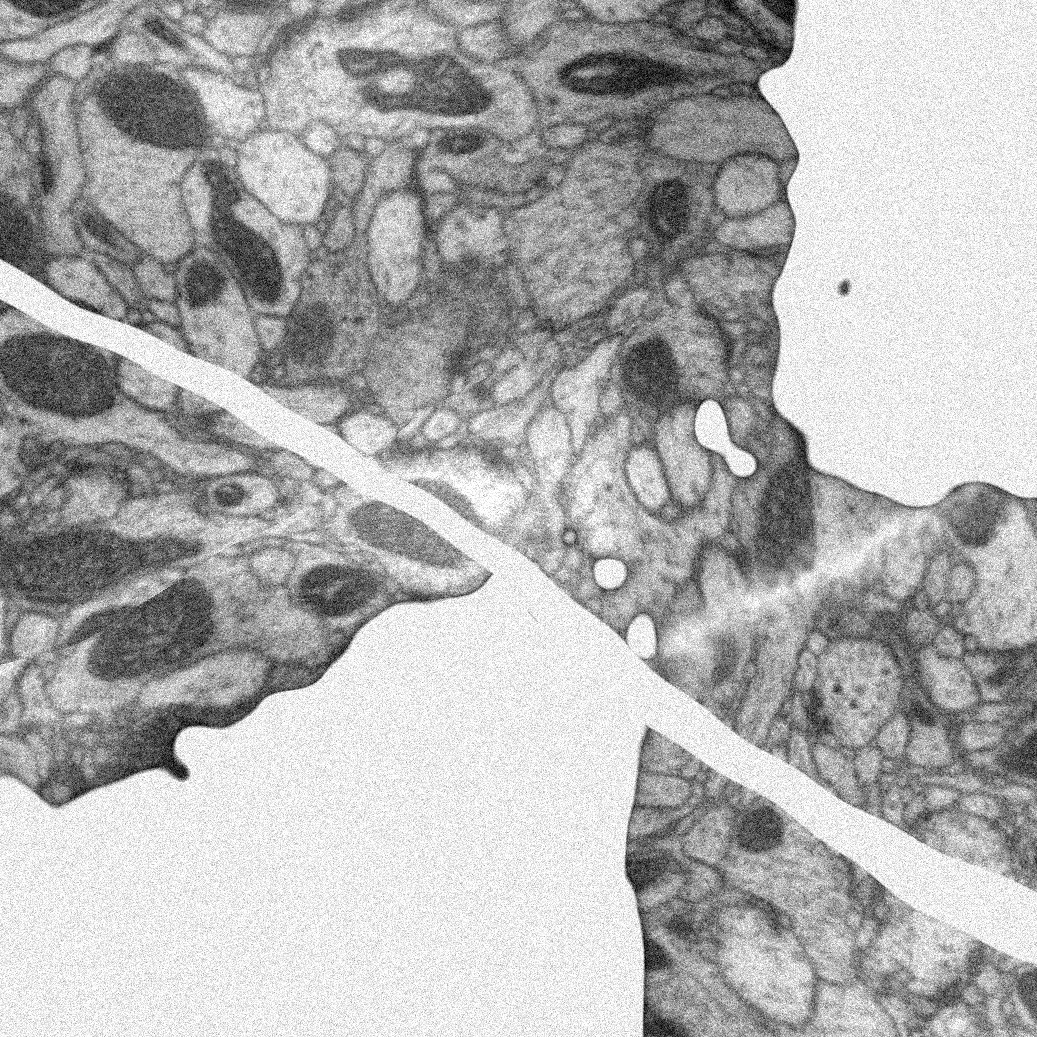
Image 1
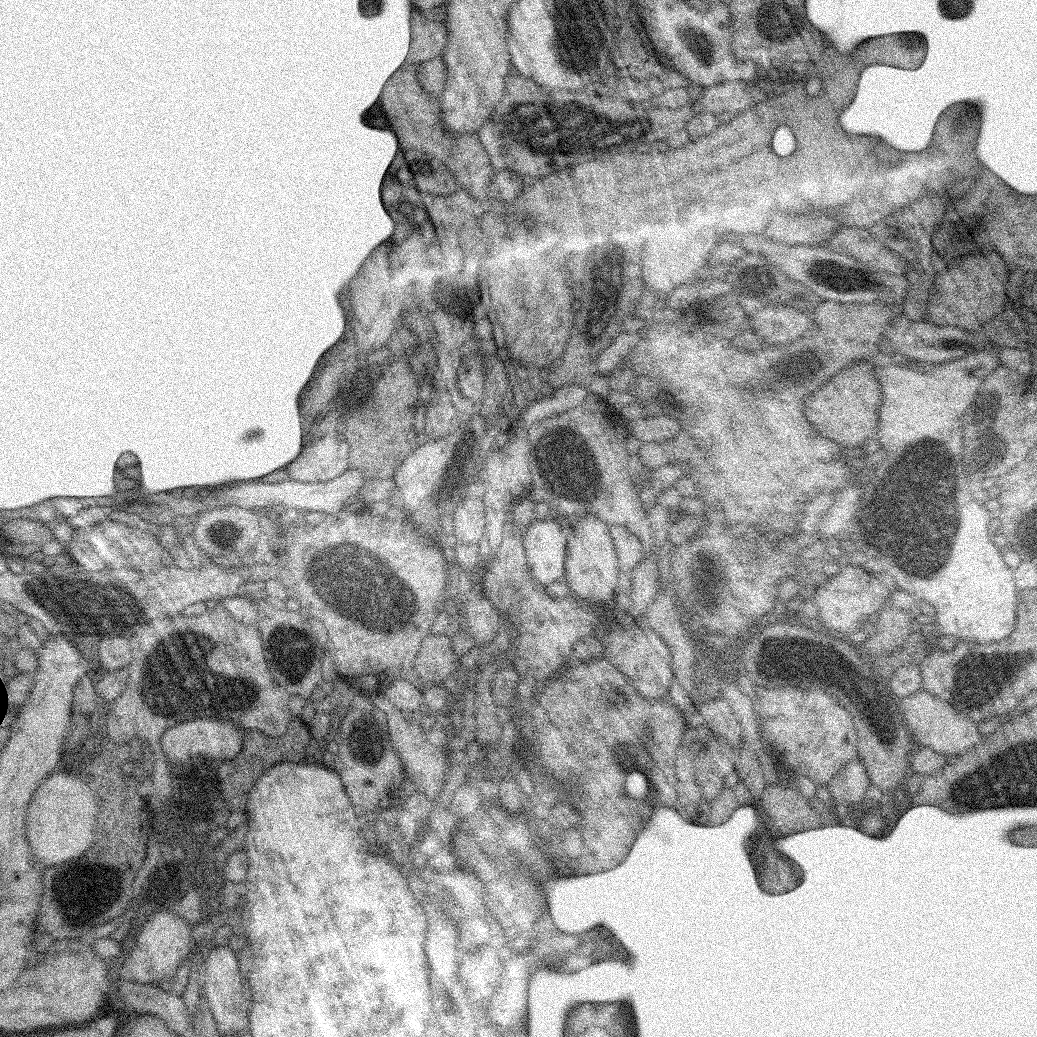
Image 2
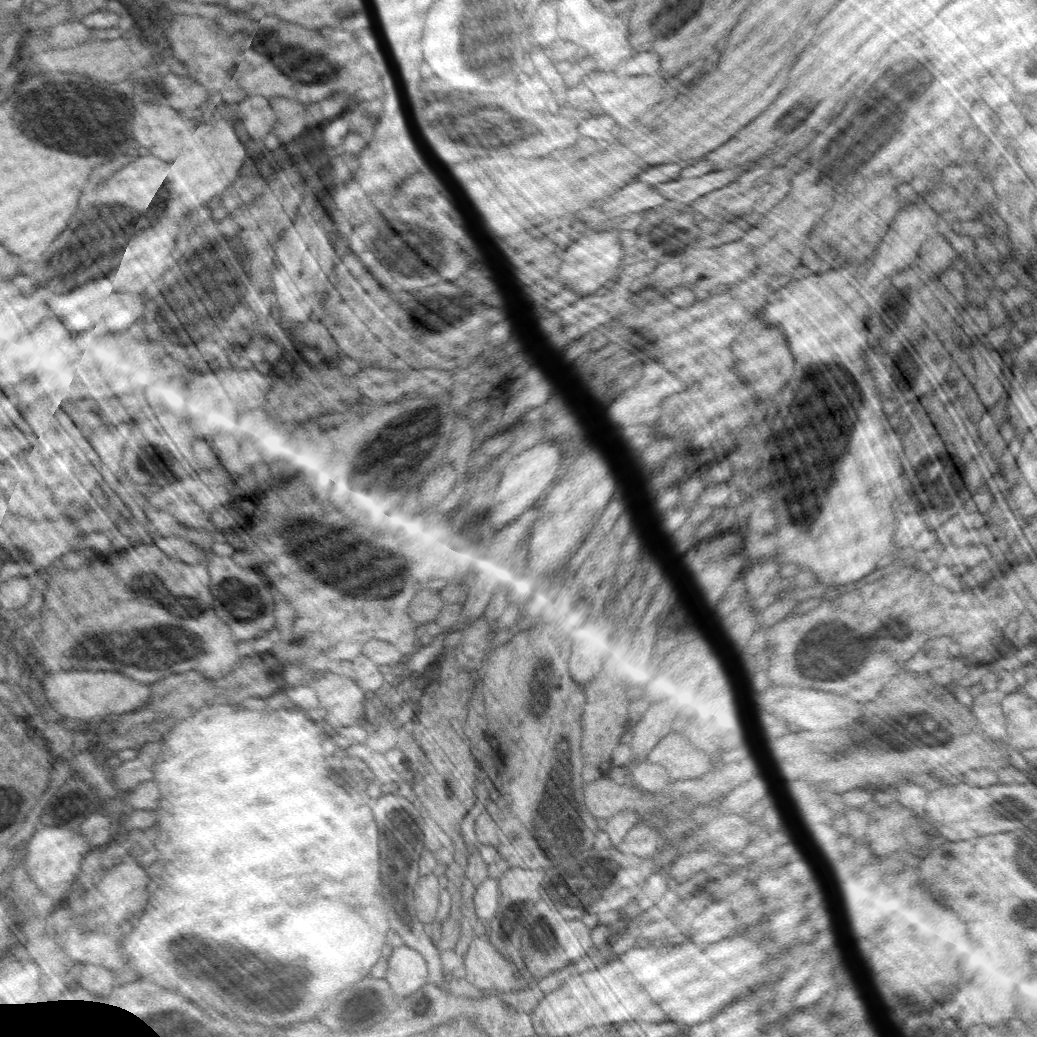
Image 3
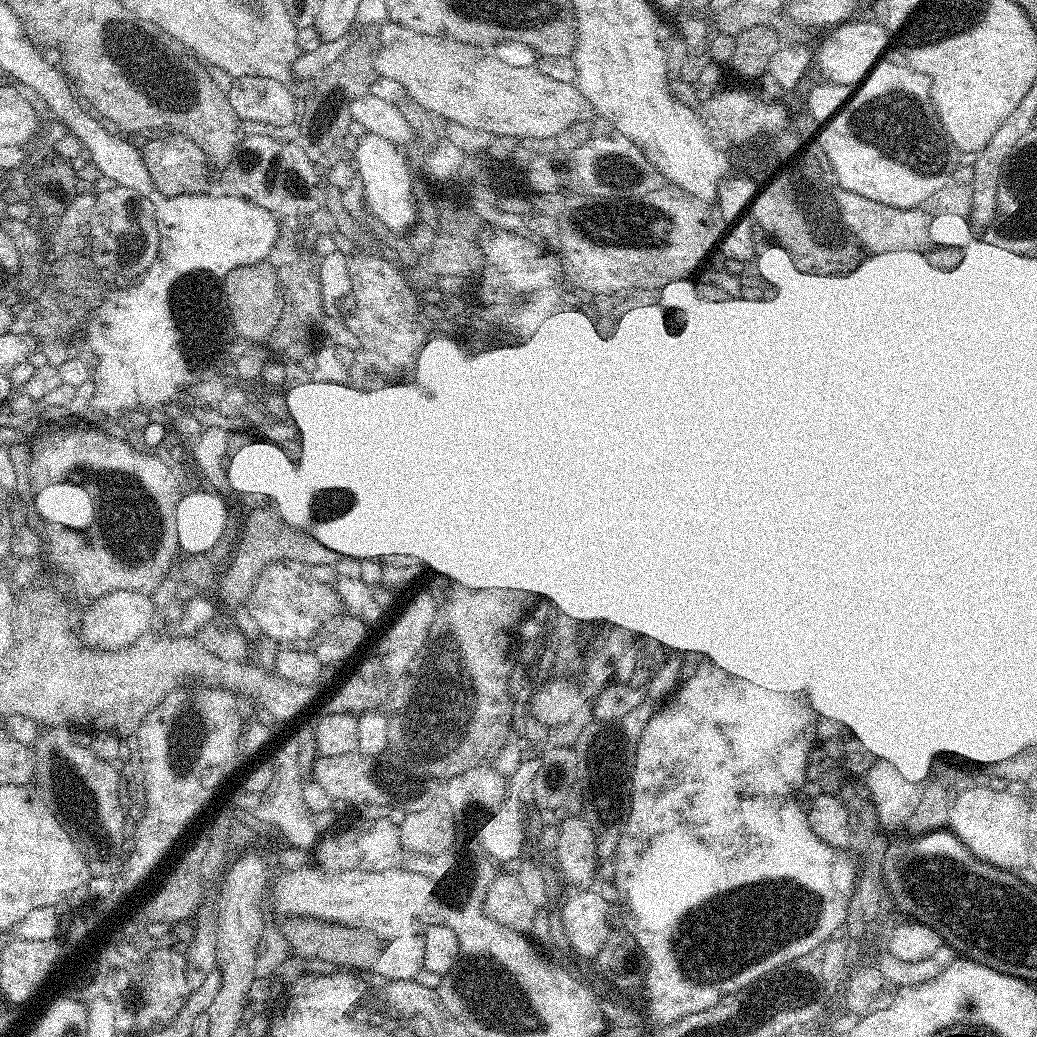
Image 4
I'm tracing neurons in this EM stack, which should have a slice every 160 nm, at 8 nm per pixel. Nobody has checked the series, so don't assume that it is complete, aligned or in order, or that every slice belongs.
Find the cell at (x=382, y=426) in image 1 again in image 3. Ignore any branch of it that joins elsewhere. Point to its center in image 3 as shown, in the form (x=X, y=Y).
(x=229, y=391)

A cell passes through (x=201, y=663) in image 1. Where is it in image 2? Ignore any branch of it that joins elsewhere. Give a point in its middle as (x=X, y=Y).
(x=225, y=740)

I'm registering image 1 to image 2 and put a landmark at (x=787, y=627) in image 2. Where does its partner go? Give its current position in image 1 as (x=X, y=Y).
(x=849, y=590)

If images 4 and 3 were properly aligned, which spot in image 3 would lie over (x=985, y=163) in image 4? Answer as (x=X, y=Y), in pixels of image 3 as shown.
(x=0, y=272)

